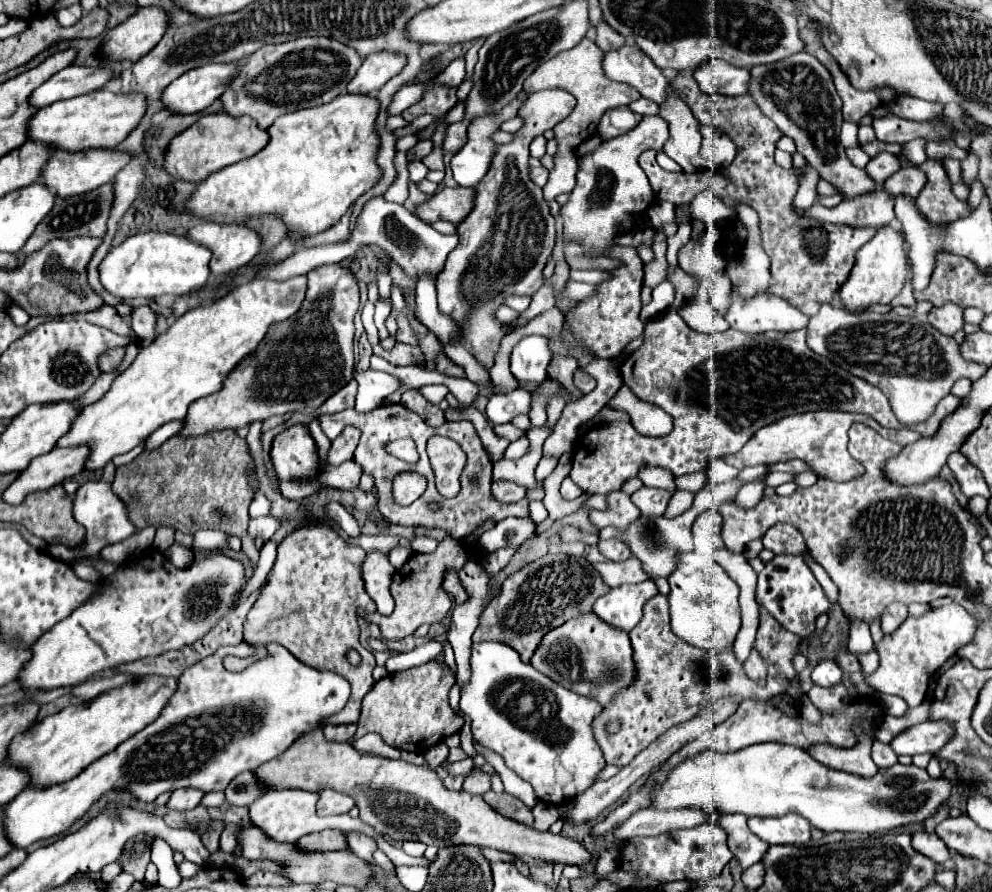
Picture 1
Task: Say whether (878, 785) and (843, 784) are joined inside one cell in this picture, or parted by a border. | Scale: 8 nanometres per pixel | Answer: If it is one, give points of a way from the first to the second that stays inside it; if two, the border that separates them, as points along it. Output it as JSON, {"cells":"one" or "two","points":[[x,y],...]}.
{"cells":"one","points":[[861,787]]}

